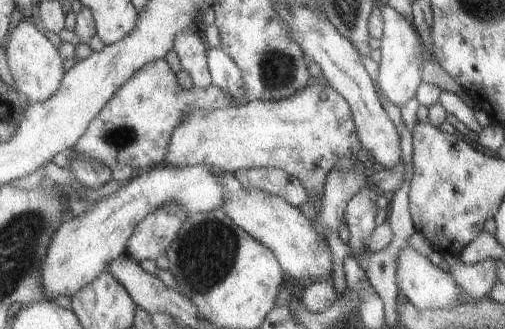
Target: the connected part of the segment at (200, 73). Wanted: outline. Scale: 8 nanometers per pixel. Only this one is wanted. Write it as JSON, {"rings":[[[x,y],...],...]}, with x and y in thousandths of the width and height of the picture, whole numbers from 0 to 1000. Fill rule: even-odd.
{"rings":[[[384,82],[354,97],[343,119],[341,149],[350,164],[358,210],[374,228],[380,264],[418,255],[402,137]]]}

